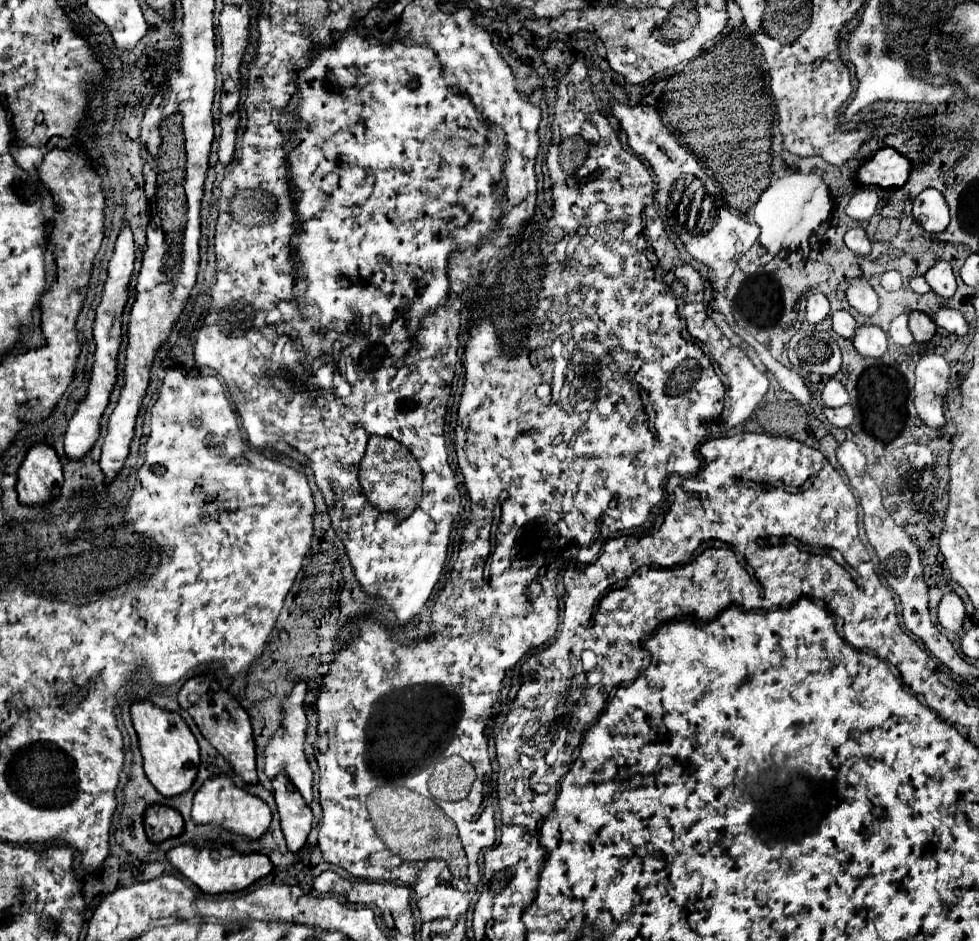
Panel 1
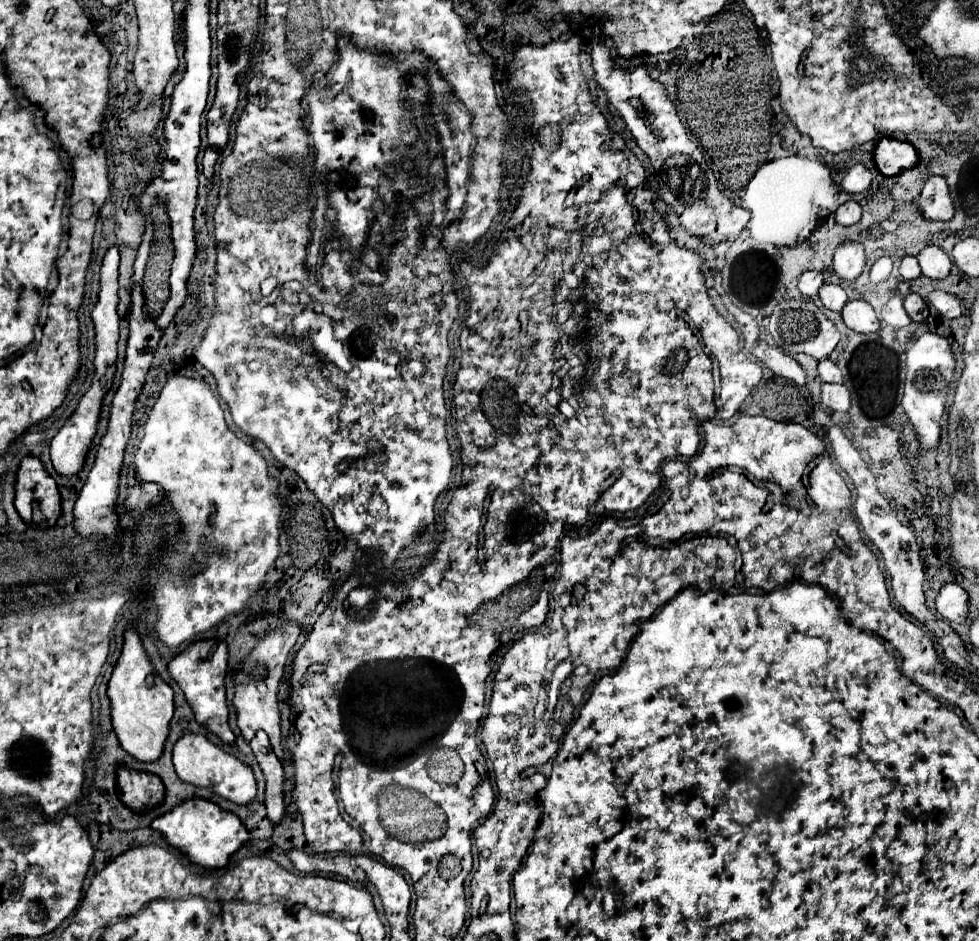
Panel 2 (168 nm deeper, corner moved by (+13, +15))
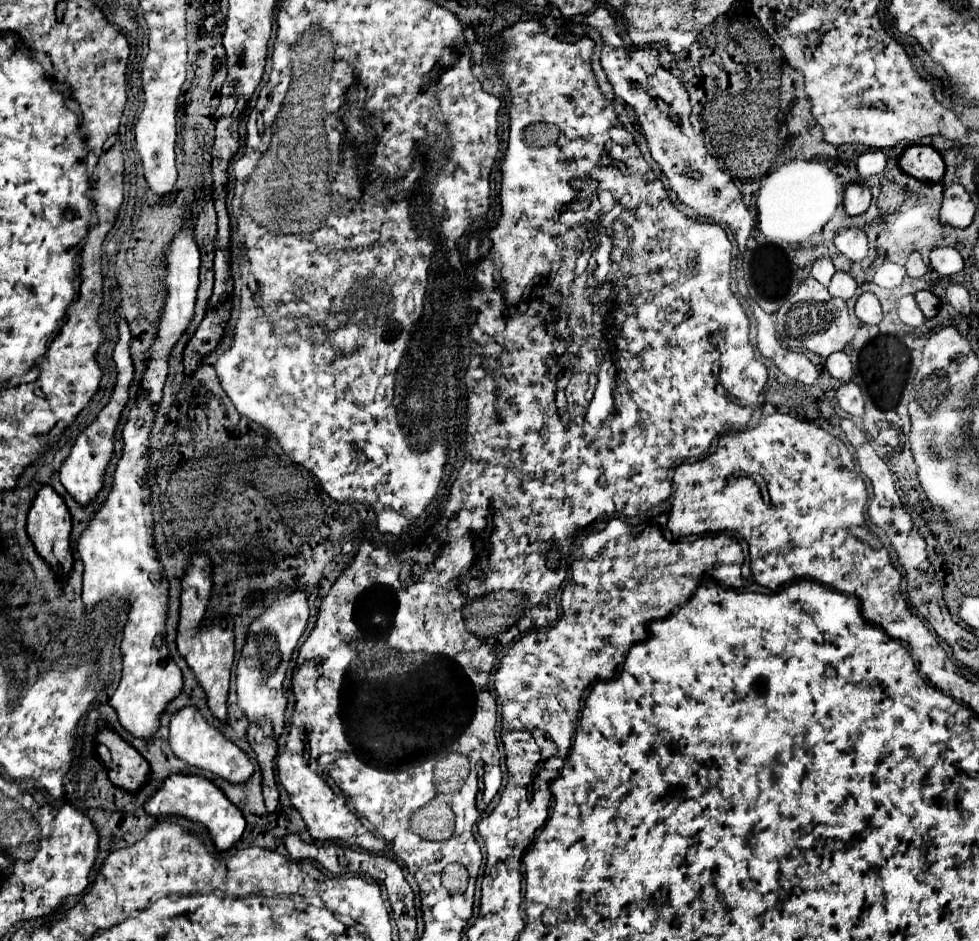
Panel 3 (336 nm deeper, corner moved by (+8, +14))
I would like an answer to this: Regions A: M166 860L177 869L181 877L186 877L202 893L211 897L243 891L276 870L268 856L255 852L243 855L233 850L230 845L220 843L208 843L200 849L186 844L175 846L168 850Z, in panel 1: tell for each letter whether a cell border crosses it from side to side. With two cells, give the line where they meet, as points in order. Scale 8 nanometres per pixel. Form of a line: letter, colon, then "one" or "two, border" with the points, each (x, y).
A: one

